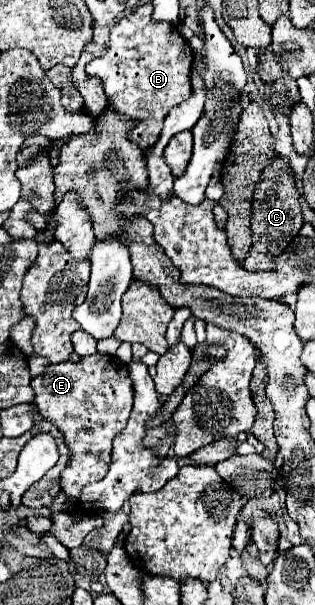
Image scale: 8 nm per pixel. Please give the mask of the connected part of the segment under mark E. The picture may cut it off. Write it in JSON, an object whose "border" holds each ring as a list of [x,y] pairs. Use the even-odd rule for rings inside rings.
{"border":[[[101,354],[85,356],[77,364],[71,360],[49,364],[41,376],[31,380],[31,388],[35,390],[35,406],[39,408],[39,414],[57,426],[65,438],[71,458],[61,472],[61,490],[67,498],[77,500],[83,486],[97,482],[107,474],[113,440],[125,430],[131,416],[133,386],[127,364],[117,356]]]}

